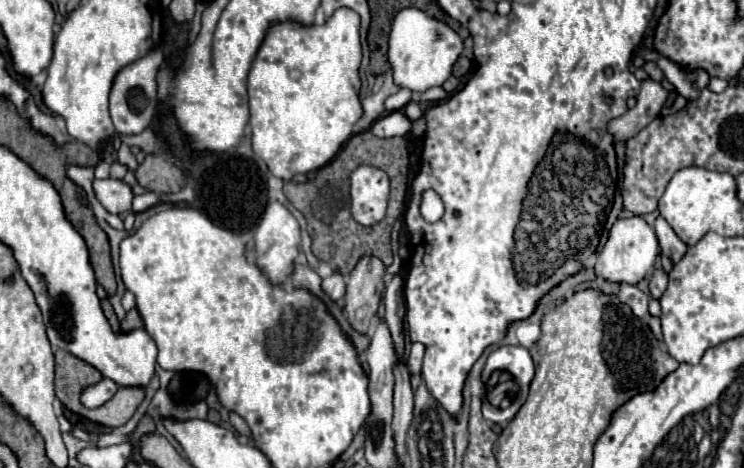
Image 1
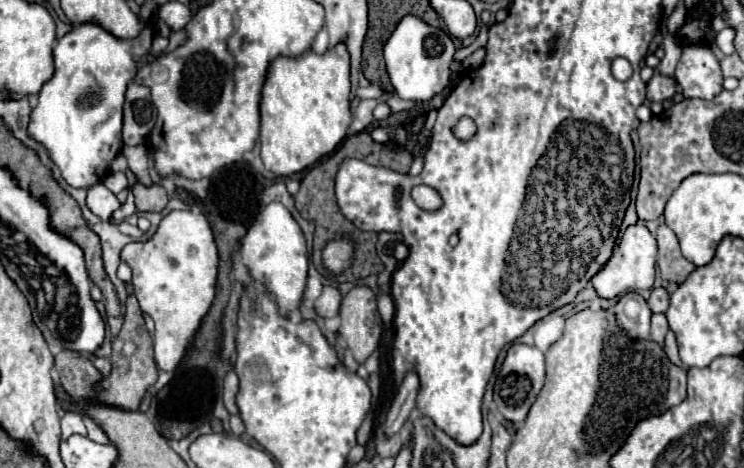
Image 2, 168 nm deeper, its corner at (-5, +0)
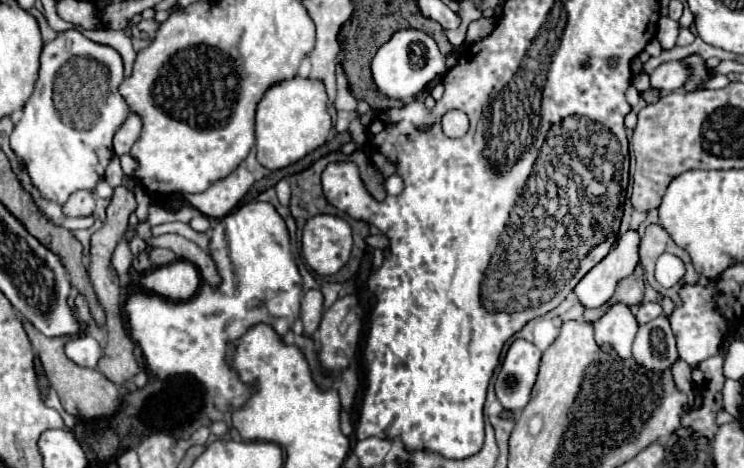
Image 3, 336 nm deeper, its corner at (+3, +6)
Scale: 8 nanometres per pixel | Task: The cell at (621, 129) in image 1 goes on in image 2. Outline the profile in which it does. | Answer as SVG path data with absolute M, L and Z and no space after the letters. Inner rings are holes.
M655 73L651 77L651 81L647 83L647 99L649 101L661 103L665 99L671 99L675 93L677 93L677 83L673 77L665 77L665 75Z

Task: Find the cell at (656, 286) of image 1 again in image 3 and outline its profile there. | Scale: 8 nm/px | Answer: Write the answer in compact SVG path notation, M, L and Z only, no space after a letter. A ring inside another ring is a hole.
M653 301L653 303L641 303L635 317L637 317L639 323L647 323L647 321L659 317L659 315L663 315L663 309L661 309L661 305L657 301Z

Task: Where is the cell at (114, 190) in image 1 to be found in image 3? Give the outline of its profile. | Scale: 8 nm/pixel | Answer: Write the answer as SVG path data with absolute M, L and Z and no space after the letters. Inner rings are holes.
M77 191L63 205L63 211L67 217L85 217L85 215L91 215L95 207L97 207L97 199L93 191Z

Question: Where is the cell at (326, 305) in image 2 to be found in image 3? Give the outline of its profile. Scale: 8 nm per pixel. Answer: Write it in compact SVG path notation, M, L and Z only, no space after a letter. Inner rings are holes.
M309 289L301 301L301 319L305 335L317 333L321 317L323 317L323 293L319 289Z

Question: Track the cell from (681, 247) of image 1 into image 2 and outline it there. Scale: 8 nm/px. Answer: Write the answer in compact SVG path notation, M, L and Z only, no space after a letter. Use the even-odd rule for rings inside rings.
M659 225L657 229L657 265L661 271L661 277L669 283L683 283L691 271L695 271L695 265L687 261L679 251L679 241L675 233L667 225Z

